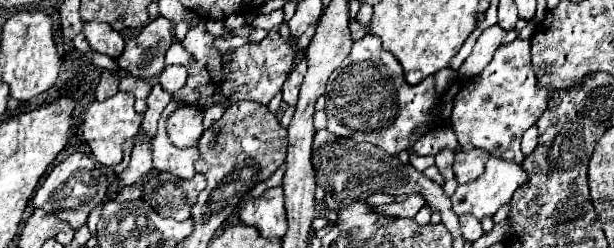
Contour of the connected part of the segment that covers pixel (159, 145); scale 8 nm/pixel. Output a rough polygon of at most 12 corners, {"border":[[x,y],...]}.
{"border":[[159,128],[153,140],[153,170],[177,178],[195,176],[199,148],[177,148]]}

